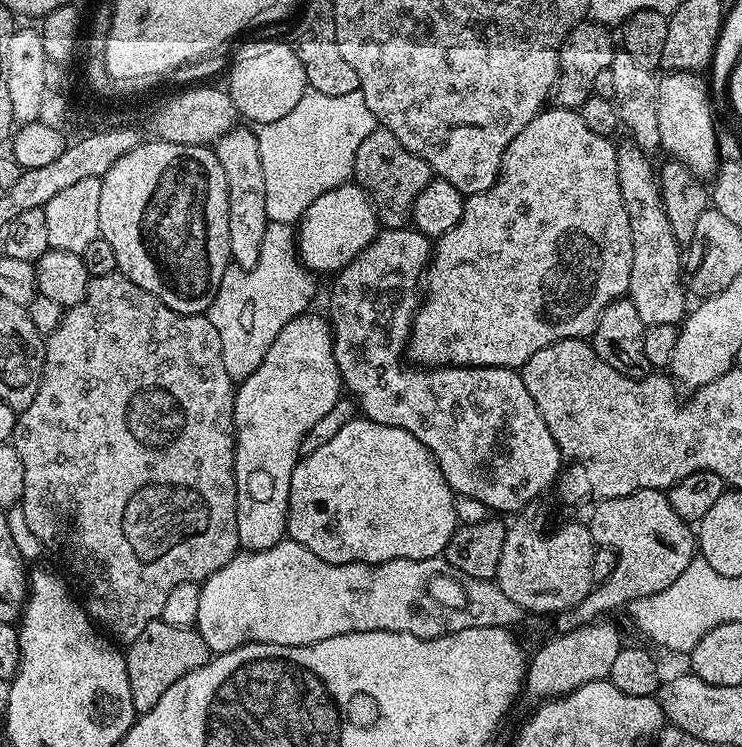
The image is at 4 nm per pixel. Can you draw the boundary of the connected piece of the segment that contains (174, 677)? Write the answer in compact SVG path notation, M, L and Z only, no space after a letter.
M152 620L134 638L131 644L127 645L124 661L128 671L130 682L130 694L136 707L137 713L149 712L154 706L158 706L158 698L178 682L186 674L198 670L202 665L208 663L210 653L206 642L202 642L199 632L195 627L179 628L170 626L164 620Z

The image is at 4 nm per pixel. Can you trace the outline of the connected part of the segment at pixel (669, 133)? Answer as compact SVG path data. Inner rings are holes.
M665 71L663 75L658 79L660 148L668 151L671 159L687 164L697 176L711 177L721 163L722 155L716 141L716 116L712 113L712 96L708 93L709 81L698 72Z

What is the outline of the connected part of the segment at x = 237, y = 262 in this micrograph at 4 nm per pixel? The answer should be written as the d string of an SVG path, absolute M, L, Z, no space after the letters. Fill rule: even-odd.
M243 126L231 128L221 140L216 141L214 151L226 174L228 187L230 260L235 267L251 270L254 266L258 266L262 238L266 238L270 221L266 214L266 181L262 175L262 157L258 155L258 138L256 132L251 127L248 128Z

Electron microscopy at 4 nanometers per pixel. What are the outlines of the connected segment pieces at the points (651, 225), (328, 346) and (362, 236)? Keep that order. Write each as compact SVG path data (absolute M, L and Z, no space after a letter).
M631 142L621 143L616 157L618 186L622 186L622 202L626 202L626 215L630 218L630 238L634 238L634 266L630 270L627 299L634 302L638 318L642 318L645 326L679 325L689 307L686 280L680 277L682 245L674 238L674 230L670 230L670 218L666 218L660 197L657 171L648 162L646 153Z
M305 314L294 318L290 322L286 322L286 326L282 326L282 330L278 333L278 338L274 338L274 346L270 346L270 350L266 354L266 358L262 362L262 366L258 366L258 370L254 370L254 374L250 374L250 378L239 381L236 397L234 398L234 426L236 427L236 457L234 458L234 474L236 475L236 521L238 522L238 542L240 548L249 552L261 552L262 550L270 550L270 546L279 544L285 539L288 530L288 503L290 502L290 478L296 469L297 460L301 459L300 447L302 446L302 438L306 438L306 434L310 434L310 429L321 420L330 410L334 410L334 406L342 399L342 381L340 371L336 365L334 358L334 346L332 345L332 330L329 321L323 315L312 316L313 314Z
M355 182L338 186L310 202L304 216L298 221L298 251L300 262L313 274L340 272L376 236L378 221L376 207L368 193Z

